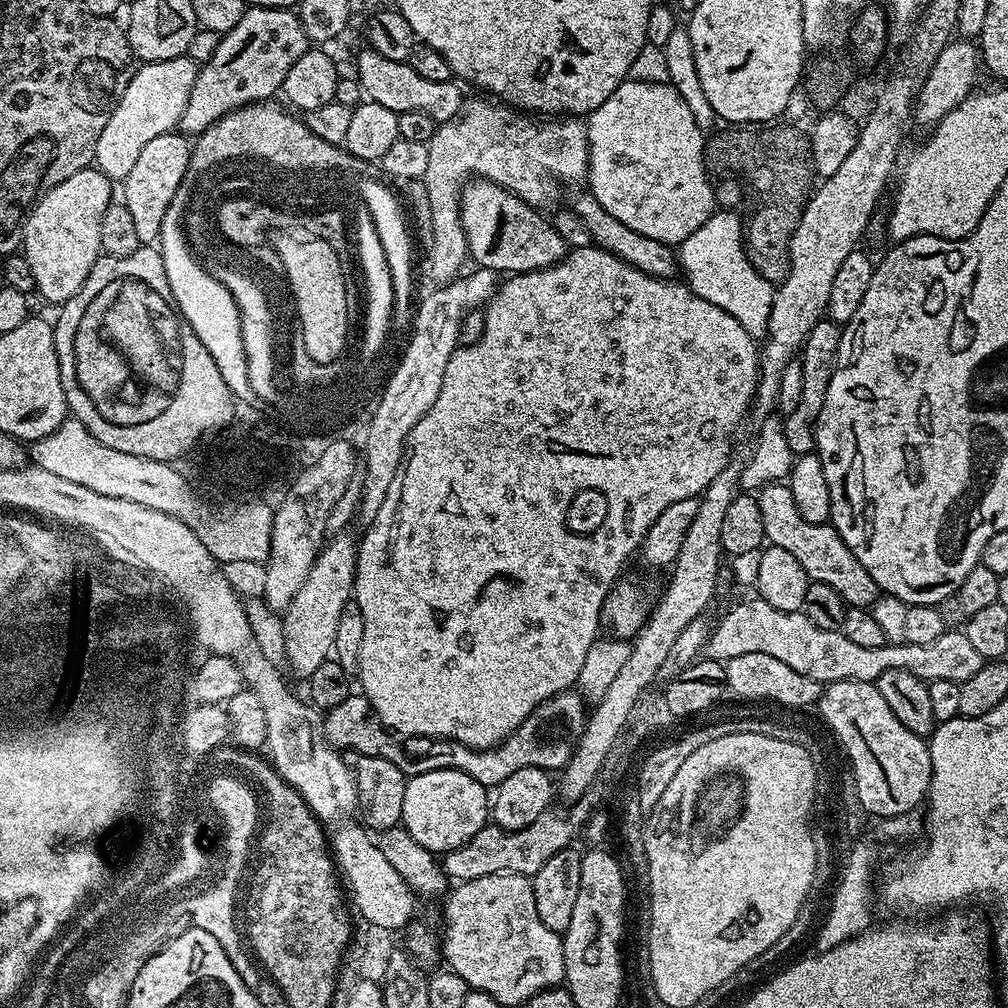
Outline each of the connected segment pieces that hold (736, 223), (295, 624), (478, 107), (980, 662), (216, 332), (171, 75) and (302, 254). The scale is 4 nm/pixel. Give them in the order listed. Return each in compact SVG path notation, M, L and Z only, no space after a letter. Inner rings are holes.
M716 210L713 211L710 218L706 218L706 222L702 222L702 226L698 226L698 230L694 230L694 234L690 234L690 238L686 238L678 245L678 260L682 265L682 272L685 272L686 283L689 288L692 289L694 294L698 294L698 298L706 298L706 302L712 303L714 306L718 306L718 310L726 310L726 314L730 314L730 318L738 318L739 324L742 326L742 330L746 330L746 334L750 334L752 339L760 342L764 337L768 335L768 323L770 322L770 310L772 309L772 303L776 297L774 291L773 281L762 278L762 274L758 274L758 270L750 262L748 257L748 250L746 247L746 224L739 216L741 213L736 210Z
M336 534L320 549L312 569L282 612L284 622L284 656L288 664L303 678L309 678L334 652L334 634L338 618L354 596L356 586L356 555L358 544L348 534Z
M492 98L483 99L465 99L460 113L453 120L439 125L434 138L427 144L429 161L423 181L426 194L430 194L430 226L433 227L434 238L433 246L427 249L426 256L432 267L431 277L438 282L450 282L459 277L462 272L460 267L464 260L469 259L466 234L460 221L461 189L458 186L473 178L489 180L540 210L543 204L552 204L559 198L559 180L564 184L572 184L575 180L583 181L588 174L588 126L583 119L575 116L545 118L540 114L517 110Z
M762 599L733 603L731 607L720 621L715 621L712 635L704 644L703 659L727 662L742 654L770 654L770 658L786 662L790 670L798 670L798 674L806 674L806 678L814 678L822 686L843 680L875 682L886 670L909 671L925 682L941 680L961 685L966 678L974 678L985 663L982 654L978 654L978 649L970 643L970 638L966 638L963 630L945 630L942 638L927 646L914 646L907 642L857 646L844 636L843 631L822 630L822 626L814 626L803 610L774 610L770 602Z
M174 194L174 202L170 202L170 210L166 210L166 218L162 222L162 230L158 241L158 251L164 259L166 277L169 279L170 289L173 290L174 301L179 306L186 322L194 330L198 342L206 346L210 358L214 358L214 366L222 374L226 386L230 386L232 395L237 401L246 403L257 409L263 409L265 403L254 386L250 386L250 370L246 362L246 350L242 338L242 322L240 311L226 286L220 280L215 280L208 273L208 269L194 255L186 239L182 227L184 219L180 212L182 201L180 196Z
M187 54L169 60L149 60L141 63L133 71L122 98L110 114L110 122L106 122L106 126L102 130L102 138L98 138L96 143L94 164L102 174L106 174L108 179L113 182L122 182L130 174L130 169L134 167L134 162L142 154L142 149L153 138L171 132L179 125L182 114L190 102L190 90L194 90L197 71L198 65Z
M312 239L303 243L285 242L278 245L278 263L288 275L288 284L292 287L292 296L296 299L296 312L300 315L298 332L310 342L310 351L315 361L336 357L338 345L344 340L344 287L338 286L338 266L336 258L331 257L328 248L323 248L323 241Z

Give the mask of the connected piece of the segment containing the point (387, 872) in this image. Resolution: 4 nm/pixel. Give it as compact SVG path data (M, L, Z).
M352 822L341 823L339 825L341 828L333 836L331 833L330 851L339 875L346 881L351 903L354 908L356 903L356 908L360 911L359 919L391 930L407 929L413 919L412 907L415 906L417 897L402 878L402 874L398 874L398 870L394 870L390 862L386 862L386 854L382 854L379 843L370 835L369 829L359 823L356 823L357 825L348 823Z

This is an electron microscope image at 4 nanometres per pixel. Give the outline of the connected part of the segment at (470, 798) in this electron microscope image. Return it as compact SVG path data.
M443 768L442 770L430 770L426 774L418 774L408 780L406 786L406 798L402 798L402 818L400 824L408 831L410 838L418 842L418 846L426 846L426 850L433 854L443 854L470 842L478 830L482 830L484 825L490 820L490 792L470 774L459 772L453 768Z

